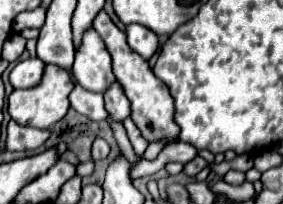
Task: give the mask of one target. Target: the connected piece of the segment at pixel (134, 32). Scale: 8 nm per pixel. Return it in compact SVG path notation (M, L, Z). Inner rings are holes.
M128 25L126 27L126 35L128 35L128 45L142 55L144 59L150 59L156 51L158 51L158 35L152 33L150 29L142 27L142 25Z

